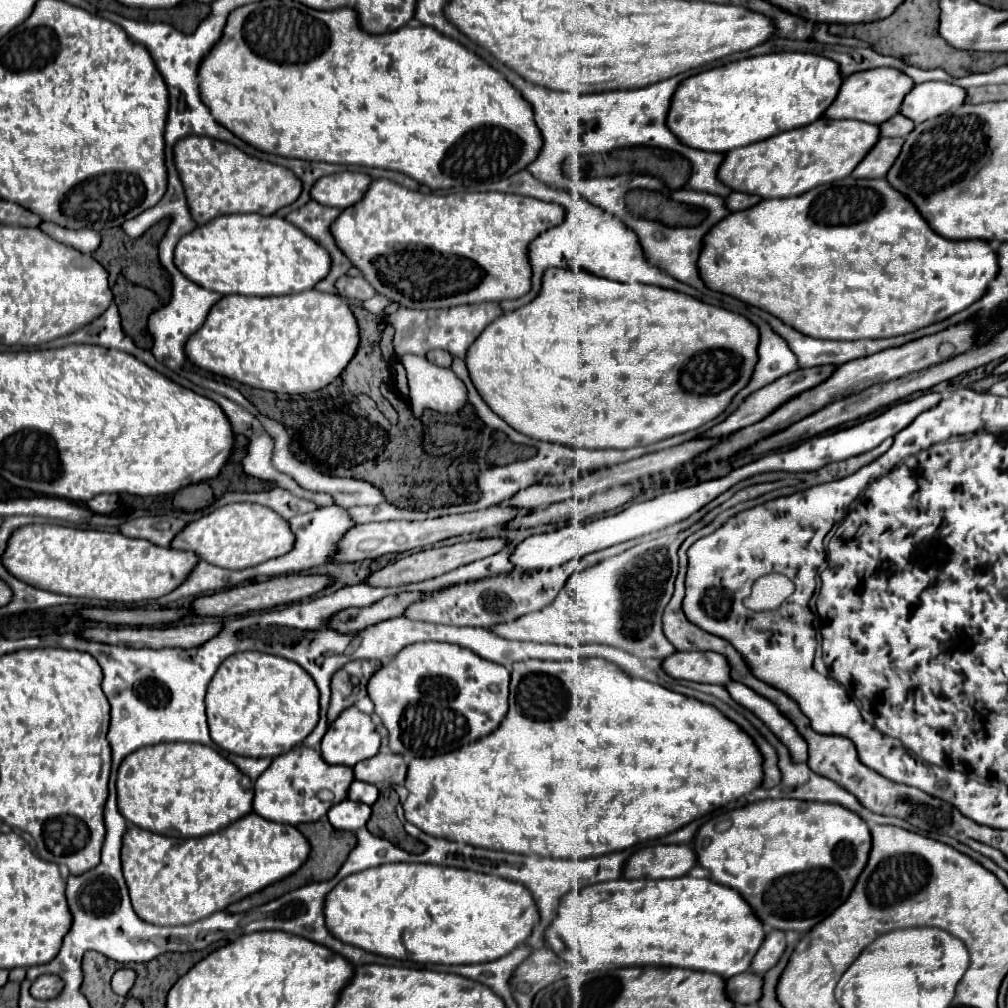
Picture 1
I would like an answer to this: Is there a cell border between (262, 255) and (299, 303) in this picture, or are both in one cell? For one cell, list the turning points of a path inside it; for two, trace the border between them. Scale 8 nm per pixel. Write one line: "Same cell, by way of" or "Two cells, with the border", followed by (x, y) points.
Two cells, with the border (222, 296), (228, 296), (231, 294), (242, 294), (245, 296), (252, 297), (269, 297), (296, 294), (304, 292), (305, 290), (315, 289)

